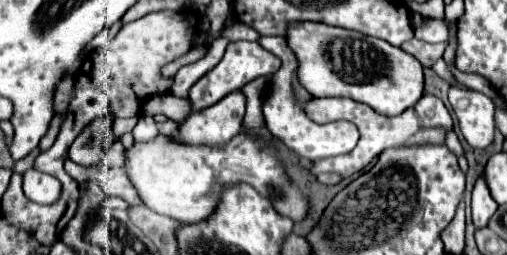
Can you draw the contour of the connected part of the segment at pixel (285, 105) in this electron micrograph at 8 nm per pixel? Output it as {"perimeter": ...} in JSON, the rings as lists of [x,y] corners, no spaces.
{"perimeter":[[[262,36],[258,40],[266,50],[270,50],[272,54],[276,54],[282,60],[282,68],[276,72],[271,80],[270,94],[262,106],[264,112],[264,120],[268,130],[280,138],[288,148],[292,148],[298,156],[308,158],[310,162],[320,160],[320,158],[330,158],[330,156],[340,156],[350,152],[360,134],[356,130],[356,126],[352,122],[328,122],[328,124],[316,124],[312,122],[304,110],[298,106],[294,92],[292,92],[292,78],[296,76],[296,56],[292,54],[292,50],[288,48],[284,36]]]}

